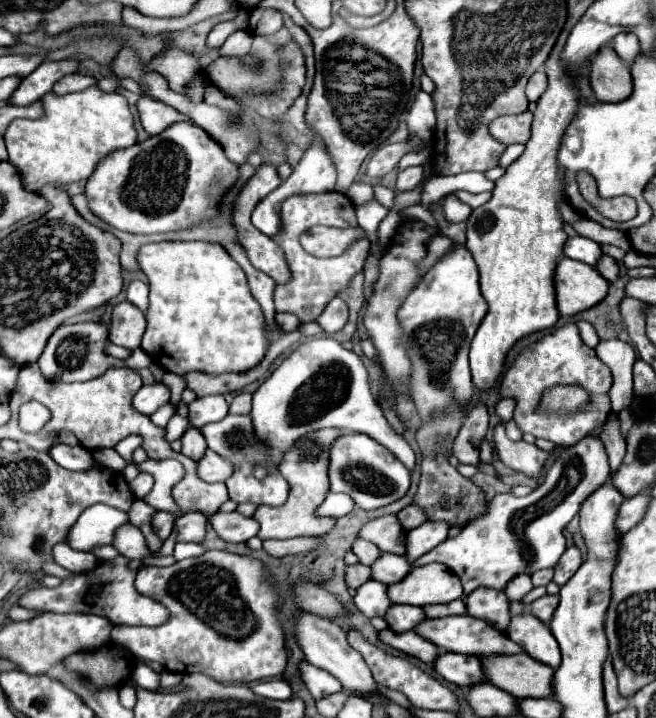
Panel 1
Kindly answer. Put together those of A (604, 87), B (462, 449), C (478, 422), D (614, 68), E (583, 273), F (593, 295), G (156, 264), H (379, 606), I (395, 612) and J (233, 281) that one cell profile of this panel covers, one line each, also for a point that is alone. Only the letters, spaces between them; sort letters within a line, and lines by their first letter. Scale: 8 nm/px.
A D
B C
E F
G J
H
I

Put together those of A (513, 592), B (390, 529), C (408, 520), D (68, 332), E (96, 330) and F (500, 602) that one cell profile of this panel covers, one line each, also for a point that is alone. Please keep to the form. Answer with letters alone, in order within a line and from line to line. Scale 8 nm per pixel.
A
B
C
D E
F

